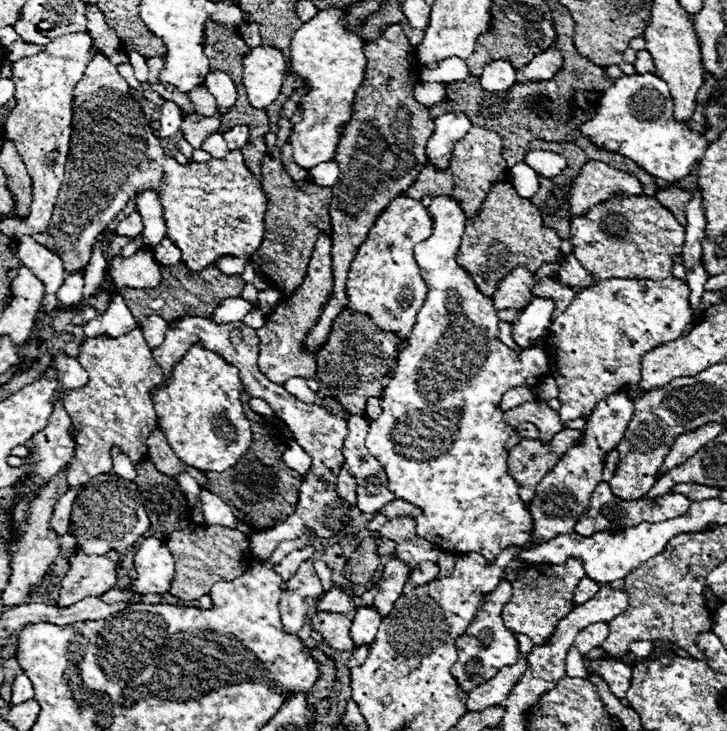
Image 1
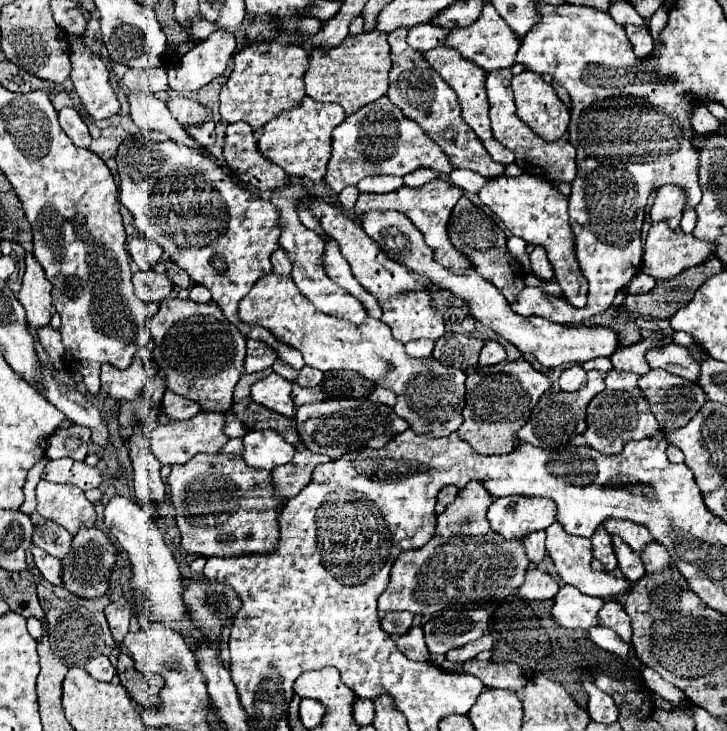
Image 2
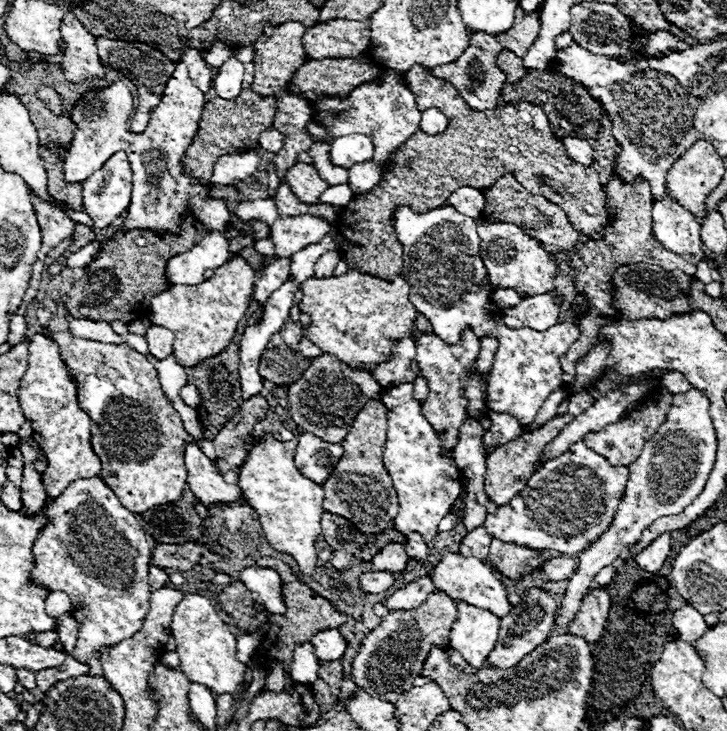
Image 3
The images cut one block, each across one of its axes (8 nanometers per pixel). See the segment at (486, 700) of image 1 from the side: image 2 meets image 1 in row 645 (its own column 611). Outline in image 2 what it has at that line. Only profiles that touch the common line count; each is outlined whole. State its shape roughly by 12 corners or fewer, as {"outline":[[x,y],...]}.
{"outline":[[606,520],[608,534],[620,536],[634,552],[654,540],[646,526]]}

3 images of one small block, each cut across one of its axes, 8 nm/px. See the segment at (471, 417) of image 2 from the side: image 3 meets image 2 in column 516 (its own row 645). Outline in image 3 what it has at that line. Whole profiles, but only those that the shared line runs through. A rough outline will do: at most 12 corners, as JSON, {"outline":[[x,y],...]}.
{"outline":[[436,592],[370,630],[350,678],[386,702],[410,690],[456,602]]}

